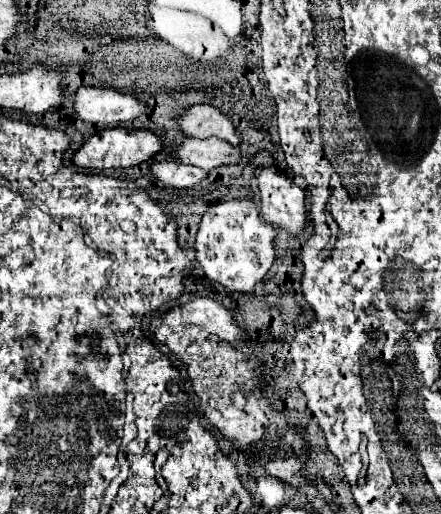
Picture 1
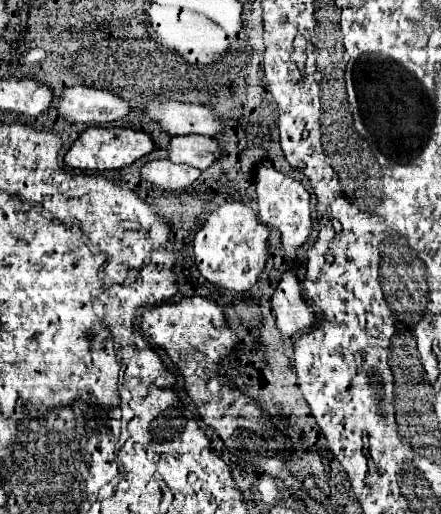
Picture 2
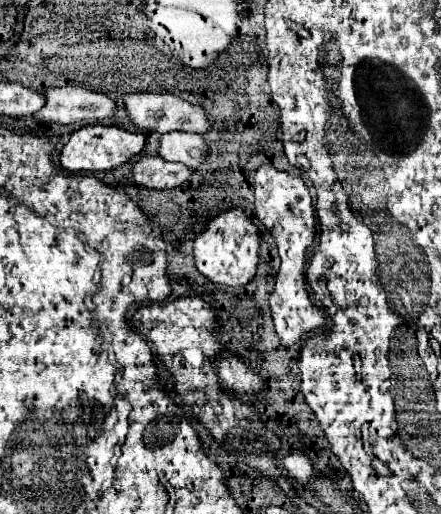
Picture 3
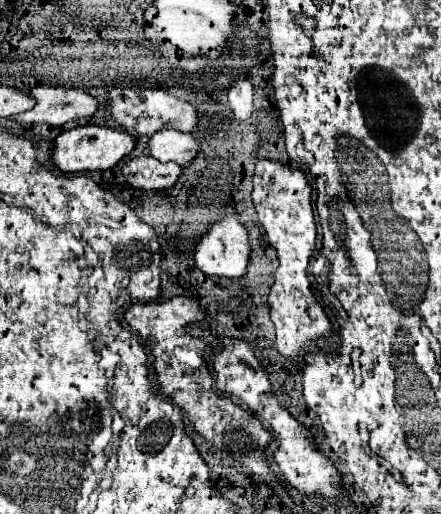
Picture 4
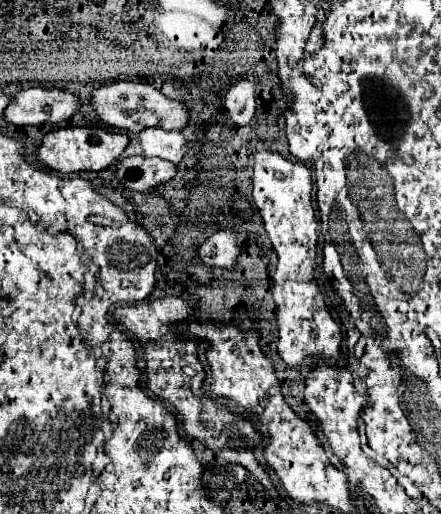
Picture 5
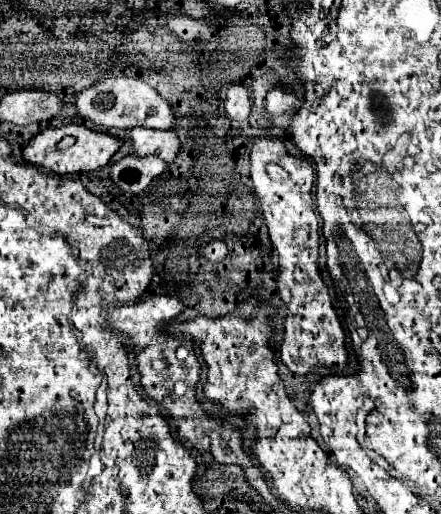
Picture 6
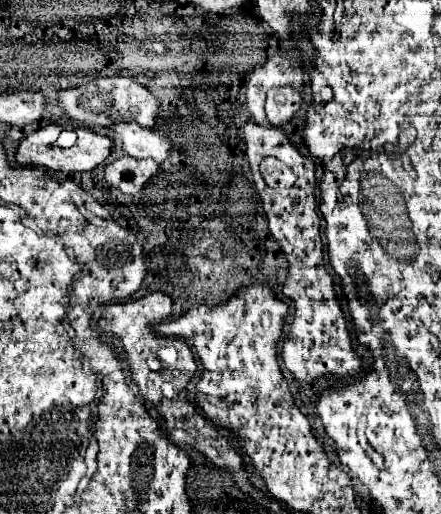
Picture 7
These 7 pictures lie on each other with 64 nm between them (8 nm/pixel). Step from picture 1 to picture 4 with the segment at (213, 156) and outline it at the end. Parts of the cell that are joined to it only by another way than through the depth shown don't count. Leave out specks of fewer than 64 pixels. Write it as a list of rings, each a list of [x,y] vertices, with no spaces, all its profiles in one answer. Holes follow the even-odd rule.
[[[160,130],[148,140],[148,146],[160,162],[176,162],[180,166],[188,166],[200,154],[198,140],[180,130]]]

